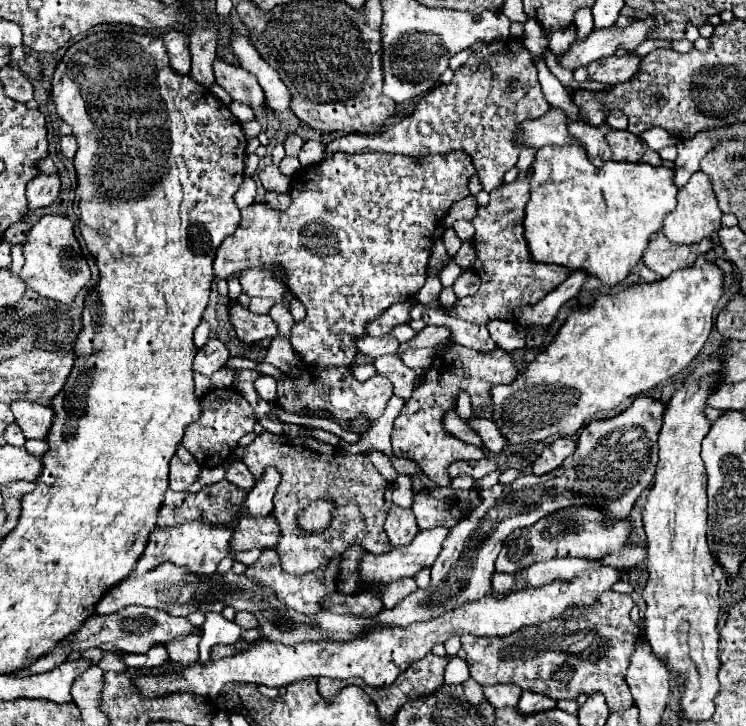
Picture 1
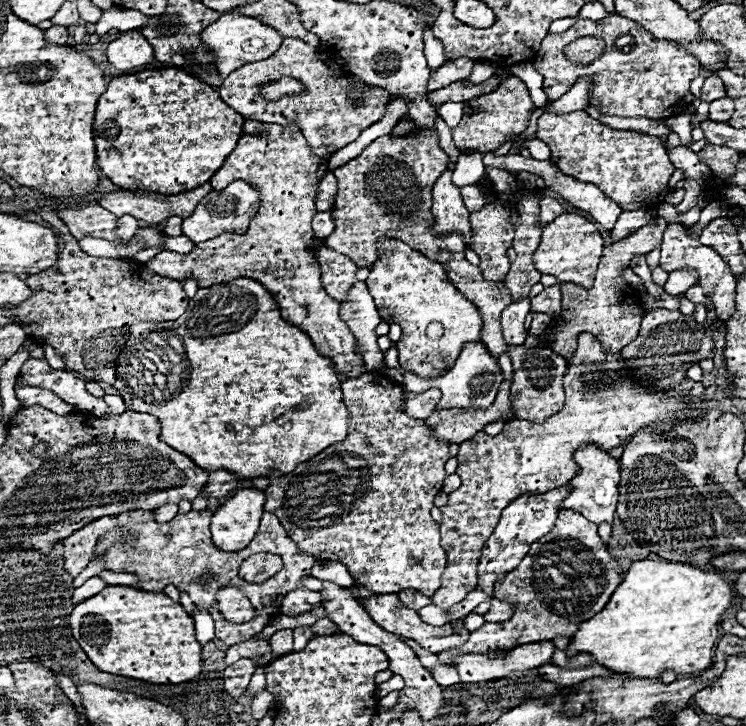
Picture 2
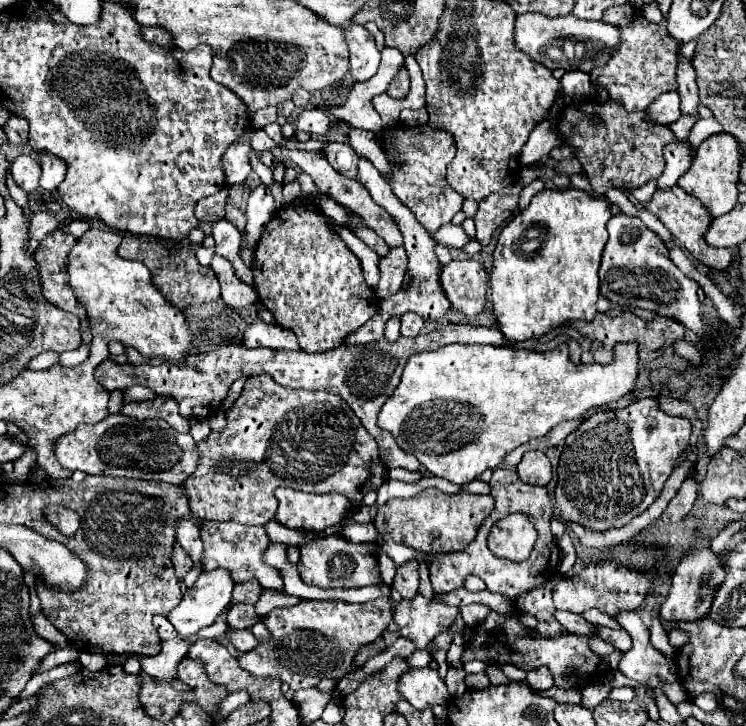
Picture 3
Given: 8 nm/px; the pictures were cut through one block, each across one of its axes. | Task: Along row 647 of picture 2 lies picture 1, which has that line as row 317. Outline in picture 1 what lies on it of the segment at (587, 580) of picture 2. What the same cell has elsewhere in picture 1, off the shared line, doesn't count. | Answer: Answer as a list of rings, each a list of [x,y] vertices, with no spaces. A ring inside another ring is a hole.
[[[520,172],[518,178],[512,184],[502,184],[500,188],[490,192],[488,206],[478,206],[478,212],[472,220],[476,234],[474,234],[474,248],[476,248],[476,262],[474,270],[482,280],[480,290],[474,296],[466,296],[458,300],[454,308],[448,308],[446,312],[456,312],[456,316],[468,320],[474,326],[488,326],[492,320],[516,320],[514,310],[522,306],[534,306],[538,304],[548,292],[552,292],[558,284],[562,284],[568,278],[568,270],[558,264],[538,264],[532,260],[532,254],[528,252],[528,244],[524,240],[524,206],[528,202],[528,174]]]

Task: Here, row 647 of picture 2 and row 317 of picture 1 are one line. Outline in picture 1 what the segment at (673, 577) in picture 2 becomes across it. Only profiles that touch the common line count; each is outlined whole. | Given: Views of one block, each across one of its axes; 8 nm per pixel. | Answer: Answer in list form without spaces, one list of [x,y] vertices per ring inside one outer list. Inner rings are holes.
[[[700,256],[690,270],[672,272],[670,278],[632,284],[616,294],[602,294],[590,306],[574,308],[552,344],[540,352],[512,386],[492,388],[492,420],[512,444],[542,442],[550,436],[576,434],[588,418],[618,408],[630,396],[652,390],[660,382],[682,372],[702,350],[714,326],[714,310],[724,292],[724,274],[706,256]]]

